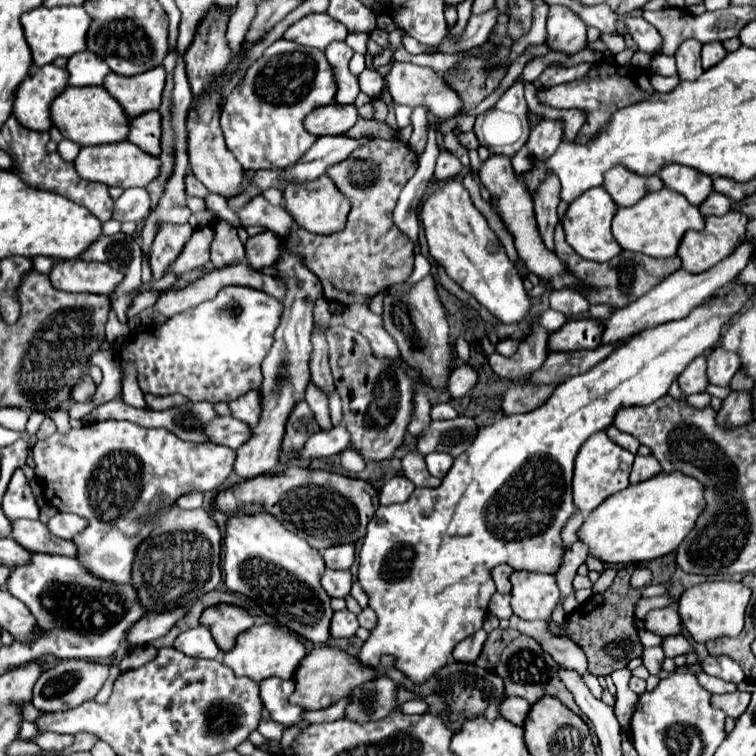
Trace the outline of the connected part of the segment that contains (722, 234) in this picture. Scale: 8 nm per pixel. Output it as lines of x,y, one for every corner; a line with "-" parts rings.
727,212
725,216
707,216
705,218
705,228
701,232
689,230
679,248
677,248
677,256
681,258
681,268
691,272
691,274
699,274
709,270
711,266
715,266
717,262
721,262
723,258
727,258
741,242
743,242
743,232
747,226
747,216
743,216
741,212

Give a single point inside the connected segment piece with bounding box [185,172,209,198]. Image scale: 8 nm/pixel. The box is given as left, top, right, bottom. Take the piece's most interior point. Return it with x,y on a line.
194,188

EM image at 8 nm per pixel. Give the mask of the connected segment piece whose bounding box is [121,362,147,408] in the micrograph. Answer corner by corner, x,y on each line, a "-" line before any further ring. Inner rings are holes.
127,362
125,368
127,370
125,370
125,376
123,376
123,396
121,398
127,404
131,404
131,406
147,408
145,406
145,400
143,400
143,392
141,392
141,388
137,384
137,368
131,362

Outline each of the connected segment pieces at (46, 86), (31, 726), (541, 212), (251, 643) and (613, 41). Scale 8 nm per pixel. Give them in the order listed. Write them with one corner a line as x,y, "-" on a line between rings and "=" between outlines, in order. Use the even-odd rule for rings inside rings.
53,64
31,68
13,96
13,116
29,130
49,130
49,104
67,86
67,70
=
23,721
21,723
18,732
18,739
25,741
34,741
38,735
39,735
39,730
35,725
35,723
28,721
=
547,174
547,178
539,184
539,188
533,192
535,202
535,216
537,226
543,236
543,242
549,250
553,250
553,228
559,222
557,216
557,204
559,204
559,178
555,174
=
263,624
263,626
253,626
247,632
239,634
239,640
233,650
223,654
223,664
233,670
235,676
247,676
255,682
261,682
269,676
279,676
283,680
293,678
299,662
305,658
305,646
301,640
289,632
283,632
281,628
=
601,34
601,40
607,44
607,50
611,50
613,54
617,54
617,52
627,48
625,38
619,36
619,34

